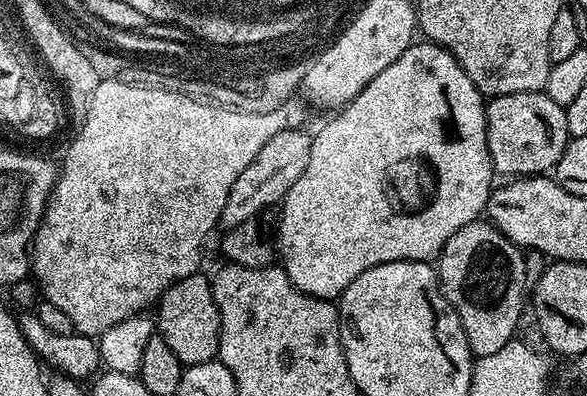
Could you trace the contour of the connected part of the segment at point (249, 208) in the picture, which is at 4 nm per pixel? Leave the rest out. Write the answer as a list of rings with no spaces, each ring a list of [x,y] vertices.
[[[287,129],[276,133],[264,144],[264,149],[256,153],[252,165],[236,177],[236,185],[232,185],[232,193],[228,193],[228,201],[224,201],[224,209],[220,220],[223,228],[229,229],[248,221],[253,215],[281,204],[282,198],[300,181],[300,173],[304,173],[304,165],[308,165],[310,152],[309,134],[305,135],[302,129]]]

